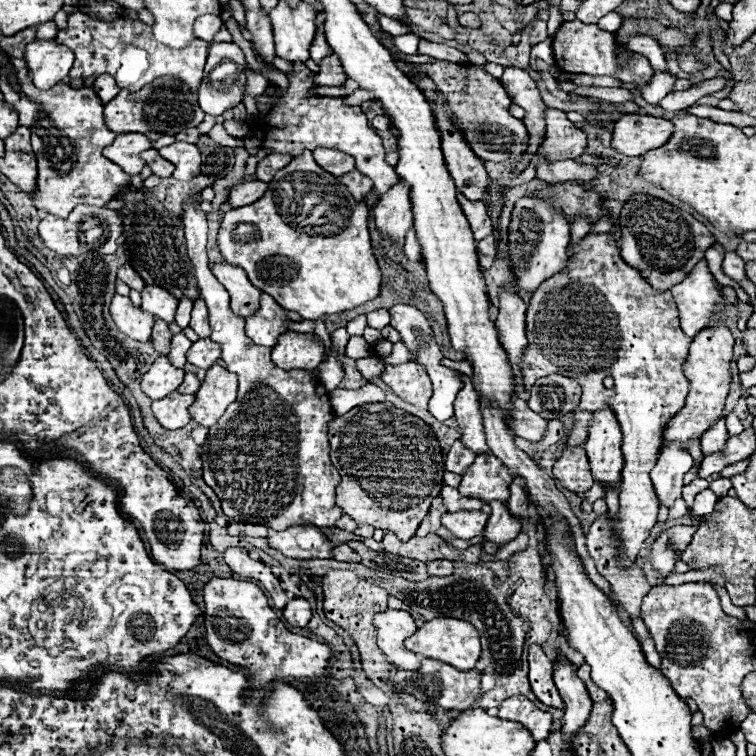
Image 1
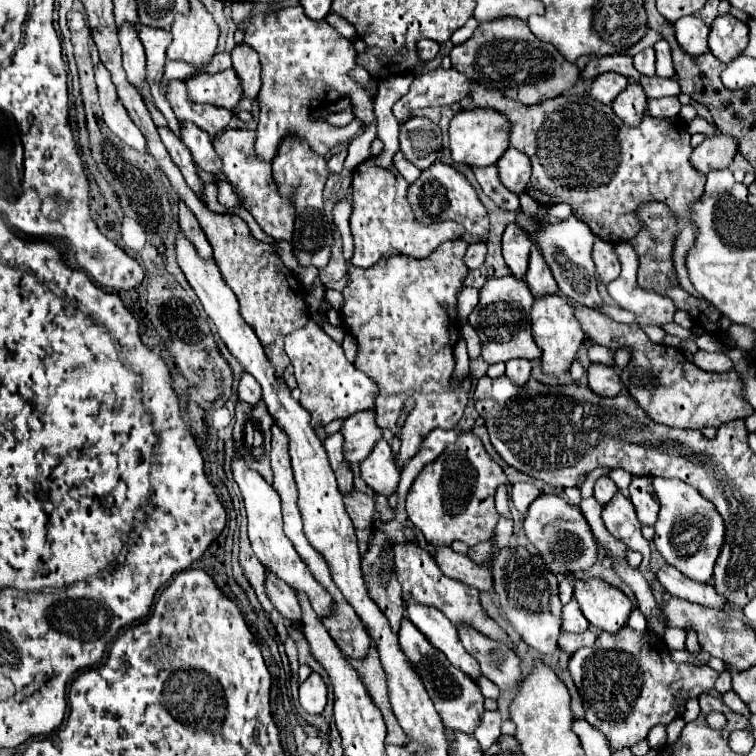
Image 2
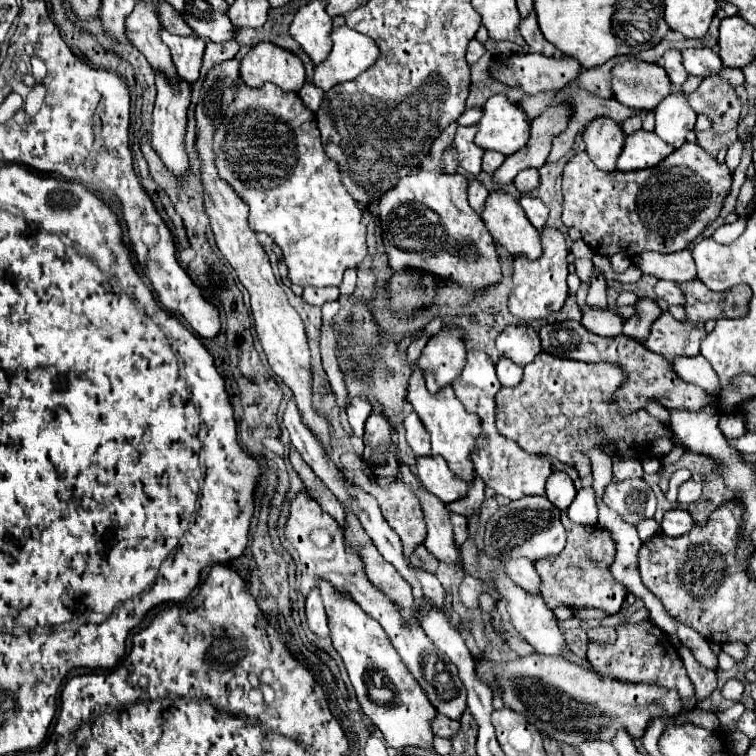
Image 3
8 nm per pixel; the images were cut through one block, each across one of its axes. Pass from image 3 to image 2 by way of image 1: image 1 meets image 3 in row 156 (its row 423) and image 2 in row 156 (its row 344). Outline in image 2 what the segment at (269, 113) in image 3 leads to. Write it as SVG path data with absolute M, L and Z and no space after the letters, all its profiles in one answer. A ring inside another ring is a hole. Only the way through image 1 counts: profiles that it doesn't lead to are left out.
M226 128L216 140L214 148L218 150L218 156L222 158L222 168L228 180L238 188L238 194L242 194L242 202L248 208L248 212L256 218L260 228L270 234L276 240L292 242L294 234L294 204L290 198L284 198L278 194L278 186L274 184L270 162L262 162L256 156L254 150L256 132L248 128Z

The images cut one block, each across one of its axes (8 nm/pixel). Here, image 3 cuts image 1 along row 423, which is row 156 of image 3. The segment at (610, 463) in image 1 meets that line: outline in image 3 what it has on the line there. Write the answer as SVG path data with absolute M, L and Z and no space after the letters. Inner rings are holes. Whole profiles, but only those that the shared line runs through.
M596 118L592 120L584 130L584 142L586 152L592 158L592 162L606 172L616 170L616 158L620 156L620 150L624 146L624 130L618 122L612 118Z

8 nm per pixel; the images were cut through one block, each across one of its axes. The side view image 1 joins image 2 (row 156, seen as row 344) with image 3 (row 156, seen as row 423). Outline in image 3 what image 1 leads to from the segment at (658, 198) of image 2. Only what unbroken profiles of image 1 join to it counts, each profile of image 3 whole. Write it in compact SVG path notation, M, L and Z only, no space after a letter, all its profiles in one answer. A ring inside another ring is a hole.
M638 130L630 136L626 136L622 154L618 156L616 168L622 172L628 170L642 170L652 168L664 158L668 158L676 148L668 142L664 142L656 132Z

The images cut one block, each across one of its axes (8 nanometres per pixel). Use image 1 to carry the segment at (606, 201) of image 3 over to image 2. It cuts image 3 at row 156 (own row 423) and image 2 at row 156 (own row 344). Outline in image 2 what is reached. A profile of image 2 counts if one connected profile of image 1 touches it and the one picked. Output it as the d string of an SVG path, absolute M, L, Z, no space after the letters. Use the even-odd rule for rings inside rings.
M718 132L716 136L706 138L700 146L694 148L690 156L690 164L702 174L708 174L712 170L722 170L730 166L736 150L738 148L736 148L734 138Z

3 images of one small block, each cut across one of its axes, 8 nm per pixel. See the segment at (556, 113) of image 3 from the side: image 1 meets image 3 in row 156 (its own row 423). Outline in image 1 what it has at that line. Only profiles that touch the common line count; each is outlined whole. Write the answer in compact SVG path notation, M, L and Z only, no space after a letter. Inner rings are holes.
M512 398L512 410L508 414L508 430L514 436L526 438L530 442L538 442L544 436L548 420L542 420L536 412L528 408L528 404L520 398Z

